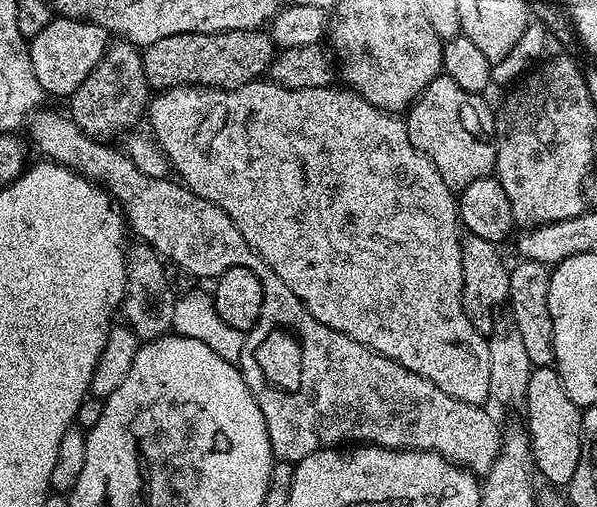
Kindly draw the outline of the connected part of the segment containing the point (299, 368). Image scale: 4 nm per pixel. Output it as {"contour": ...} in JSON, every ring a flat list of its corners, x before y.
{"contour":[[39,108,28,121,30,137,35,147,43,153,41,156,105,189,116,202,125,224,134,228,138,236,135,238,141,239,166,261,174,261,191,278,214,279,232,267,248,267,256,279,260,279,260,319,256,331,246,333,240,368,242,378,248,383,264,415,275,458,297,463,321,449,338,447,343,443,369,443,384,449,427,449,430,453,447,457,475,475,485,475,489,471,502,446,502,429,497,419,489,413,489,408,452,399,452,395,444,395,436,383,408,371,399,361,388,359,375,349,356,343,356,339,332,327,324,327,324,323,312,316,308,307,304,307,304,303,292,295,292,291,288,291,288,283,284,283,284,279,280,279,280,275,269,269,254,254,252,247,248,247,244,235,240,235,236,223,232,223,224,210,211,201,200,199,177,180,170,181,169,176,144,175,144,171,132,163,129,152,122,150,121,153,113,149,113,144,84,135,84,131,80,131,80,127,65,112,57,113,54,109,46,108]]}

